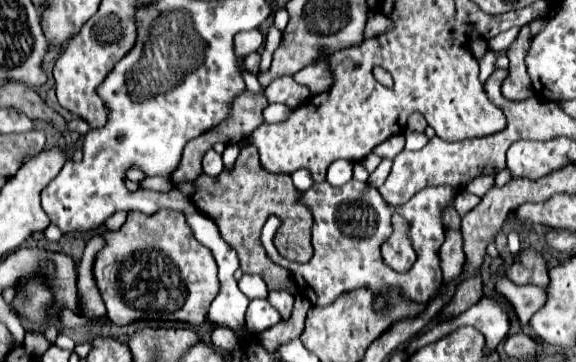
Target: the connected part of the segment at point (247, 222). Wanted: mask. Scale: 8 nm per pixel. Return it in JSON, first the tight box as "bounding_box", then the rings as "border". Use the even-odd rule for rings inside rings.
{"bounding_box":[191,146,313,294],"border":[[[243,146],[239,158],[235,160],[233,168],[225,168],[219,176],[207,176],[201,174],[197,180],[193,180],[195,194],[191,196],[191,202],[199,212],[209,216],[217,228],[223,240],[235,248],[239,256],[239,268],[245,274],[259,274],[269,290],[277,288],[289,288],[293,294],[299,290],[295,286],[283,286],[291,280],[291,274],[285,268],[279,268],[267,252],[263,252],[263,246],[259,244],[259,232],[267,220],[269,214],[275,214],[281,218],[279,232],[275,234],[275,246],[281,256],[297,262],[307,262],[313,256],[311,248],[311,212],[299,204],[299,190],[295,190],[291,176],[287,174],[271,174],[267,172],[261,162],[255,146]],[[255,200],[255,202],[253,202]],[[257,208],[257,210],[255,210]]]}

